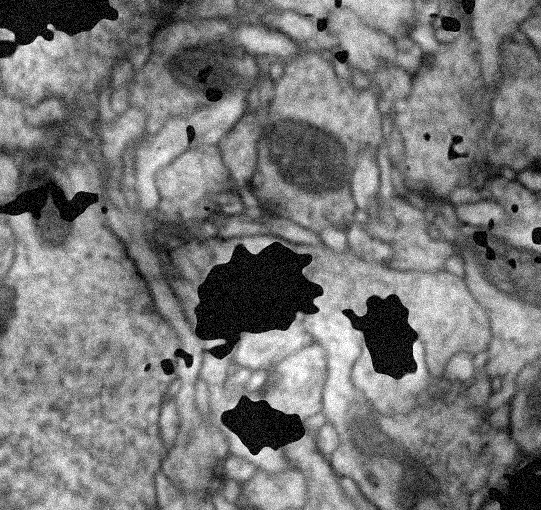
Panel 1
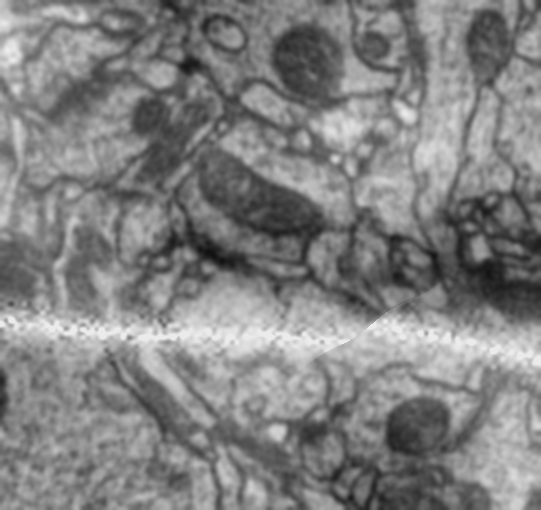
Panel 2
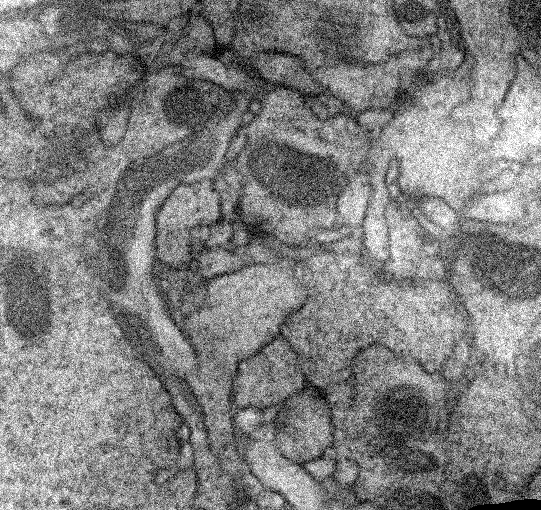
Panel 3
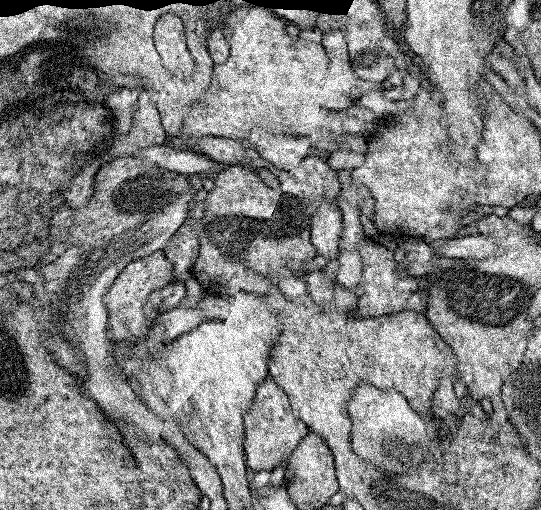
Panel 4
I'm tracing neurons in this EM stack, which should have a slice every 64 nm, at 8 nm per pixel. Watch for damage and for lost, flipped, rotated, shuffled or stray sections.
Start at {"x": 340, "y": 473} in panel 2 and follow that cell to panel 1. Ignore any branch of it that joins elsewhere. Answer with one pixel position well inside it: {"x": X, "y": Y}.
{"x": 417, "y": 476}

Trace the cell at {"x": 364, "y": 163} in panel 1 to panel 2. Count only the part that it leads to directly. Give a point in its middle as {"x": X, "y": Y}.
{"x": 332, "y": 246}

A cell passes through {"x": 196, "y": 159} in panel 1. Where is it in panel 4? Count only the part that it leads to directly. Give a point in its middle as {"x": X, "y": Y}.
{"x": 128, "y": 295}

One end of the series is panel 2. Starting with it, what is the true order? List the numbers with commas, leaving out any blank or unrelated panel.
2, 3, 4, 1

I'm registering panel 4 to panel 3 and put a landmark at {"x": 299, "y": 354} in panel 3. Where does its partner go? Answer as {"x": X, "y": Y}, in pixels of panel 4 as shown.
{"x": 293, "y": 397}

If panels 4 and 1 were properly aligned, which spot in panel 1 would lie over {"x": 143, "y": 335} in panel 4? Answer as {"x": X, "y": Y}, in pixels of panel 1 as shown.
{"x": 194, "y": 226}

